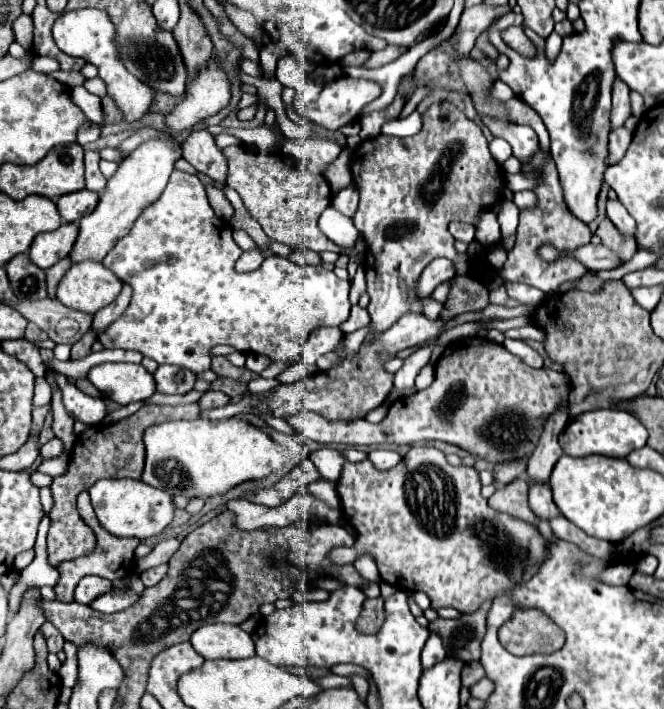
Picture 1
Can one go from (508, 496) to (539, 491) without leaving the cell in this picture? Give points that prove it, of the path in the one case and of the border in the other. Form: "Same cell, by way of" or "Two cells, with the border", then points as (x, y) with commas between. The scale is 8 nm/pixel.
Two cells, with the border (524, 478), (529, 486), (529, 505), (530, 508), (536, 513), (538, 520)

